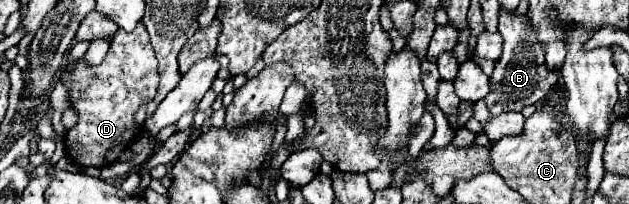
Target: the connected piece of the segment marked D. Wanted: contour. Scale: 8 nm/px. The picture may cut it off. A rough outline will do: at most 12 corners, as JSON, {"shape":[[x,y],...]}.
{"shape":[[143,23],[61,75],[69,159],[99,169],[143,133],[157,59]]}

